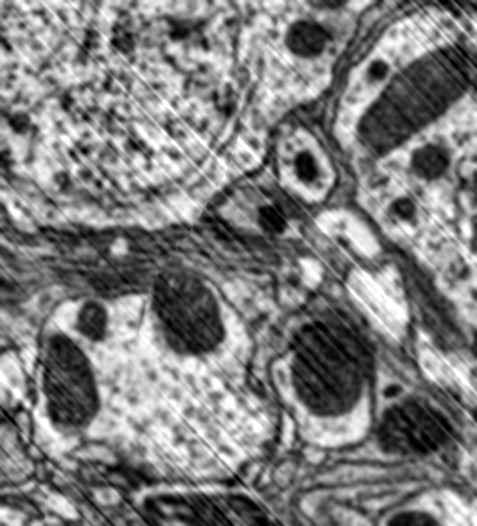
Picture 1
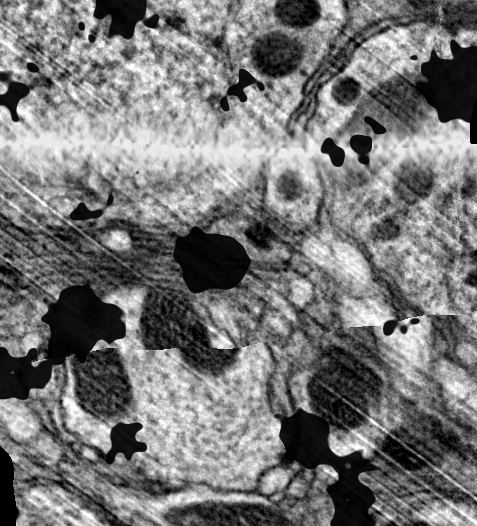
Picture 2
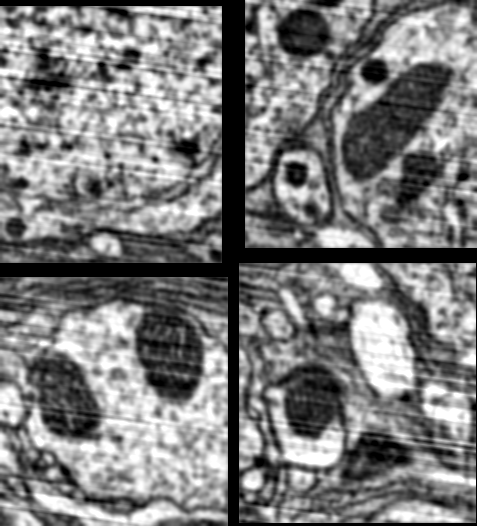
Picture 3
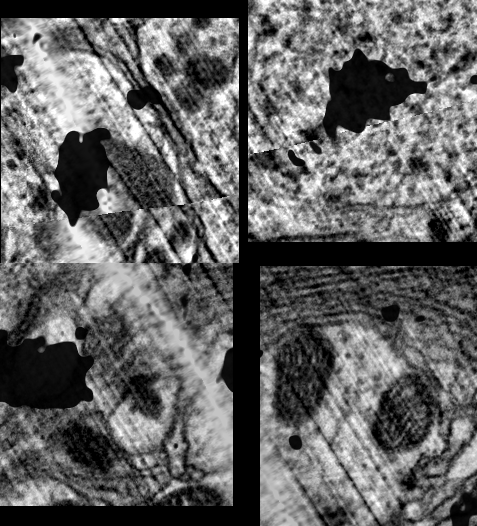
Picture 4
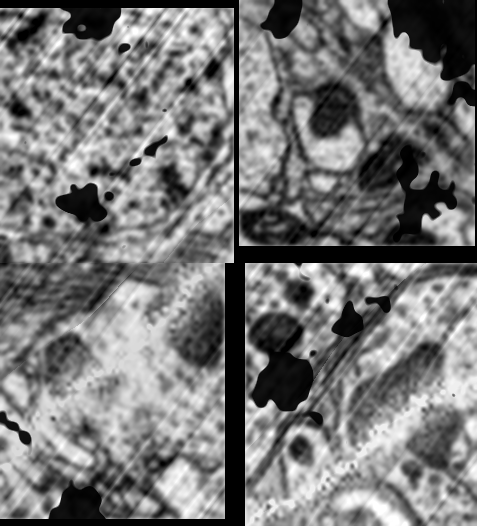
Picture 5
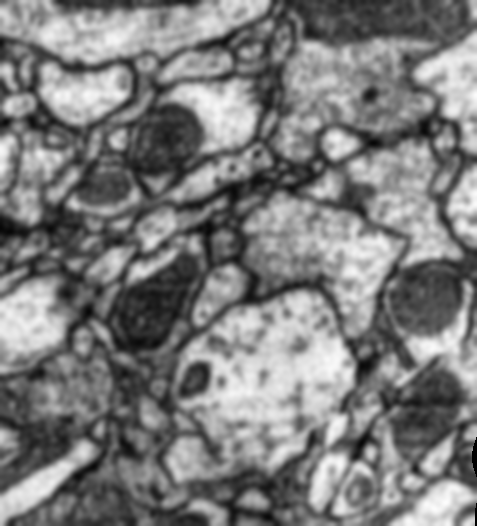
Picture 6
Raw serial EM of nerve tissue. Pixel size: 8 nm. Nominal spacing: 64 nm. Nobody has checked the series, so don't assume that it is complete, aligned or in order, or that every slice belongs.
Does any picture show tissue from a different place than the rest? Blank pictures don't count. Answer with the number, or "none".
6

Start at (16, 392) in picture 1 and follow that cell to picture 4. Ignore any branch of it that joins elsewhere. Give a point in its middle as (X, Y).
(462, 429)

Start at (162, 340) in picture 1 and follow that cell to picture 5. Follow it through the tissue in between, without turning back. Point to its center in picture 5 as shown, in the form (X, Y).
(162, 361)

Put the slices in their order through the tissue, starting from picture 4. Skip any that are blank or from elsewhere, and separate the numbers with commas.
4, 5, 3, 2, 1

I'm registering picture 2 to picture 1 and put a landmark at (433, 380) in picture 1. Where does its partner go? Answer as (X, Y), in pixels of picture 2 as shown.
(450, 391)

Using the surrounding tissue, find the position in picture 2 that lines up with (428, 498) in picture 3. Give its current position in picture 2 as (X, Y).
(452, 497)

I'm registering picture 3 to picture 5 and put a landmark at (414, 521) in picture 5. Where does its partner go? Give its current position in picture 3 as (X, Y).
(379, 280)

